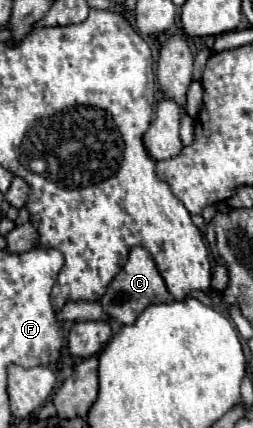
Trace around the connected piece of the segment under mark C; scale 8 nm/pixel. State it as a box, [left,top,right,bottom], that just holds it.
[100,246,172,324]

